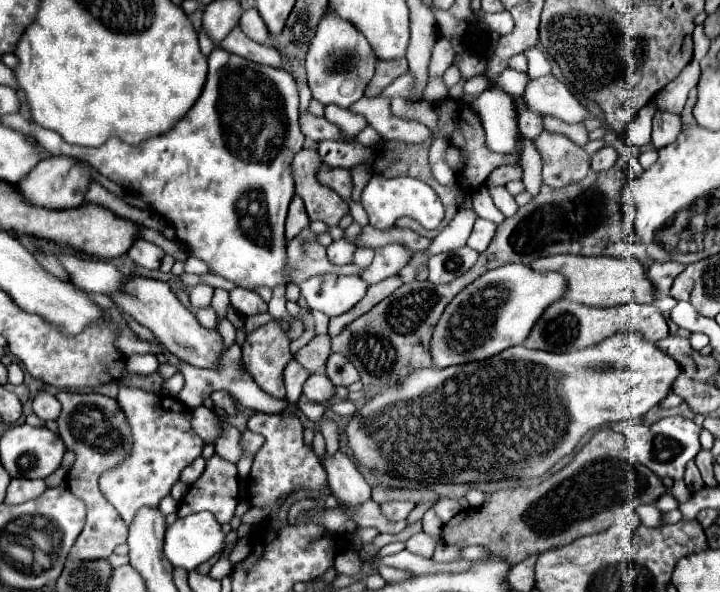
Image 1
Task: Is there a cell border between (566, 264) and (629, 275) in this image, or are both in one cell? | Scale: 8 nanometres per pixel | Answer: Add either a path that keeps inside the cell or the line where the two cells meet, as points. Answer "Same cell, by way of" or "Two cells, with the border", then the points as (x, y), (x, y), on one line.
Same cell, by way of (596, 281)

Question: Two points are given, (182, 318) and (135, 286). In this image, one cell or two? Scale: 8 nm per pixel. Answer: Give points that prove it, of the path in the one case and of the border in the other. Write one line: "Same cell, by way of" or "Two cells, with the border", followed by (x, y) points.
Same cell, by way of (162, 297)

